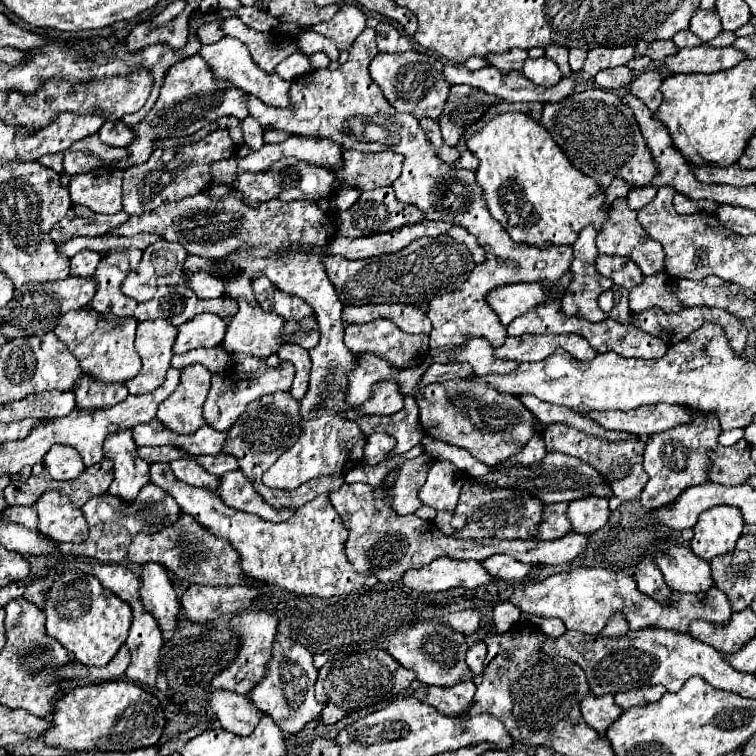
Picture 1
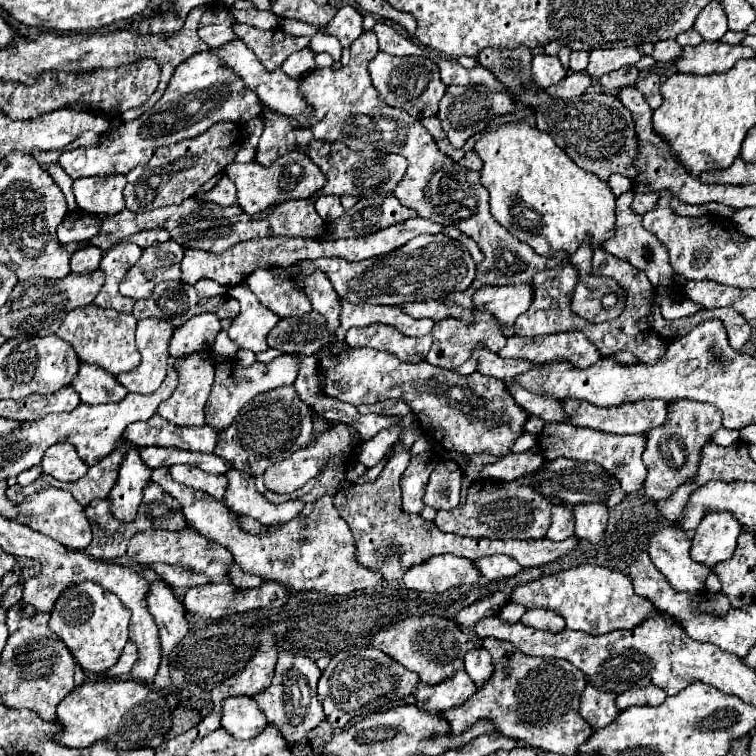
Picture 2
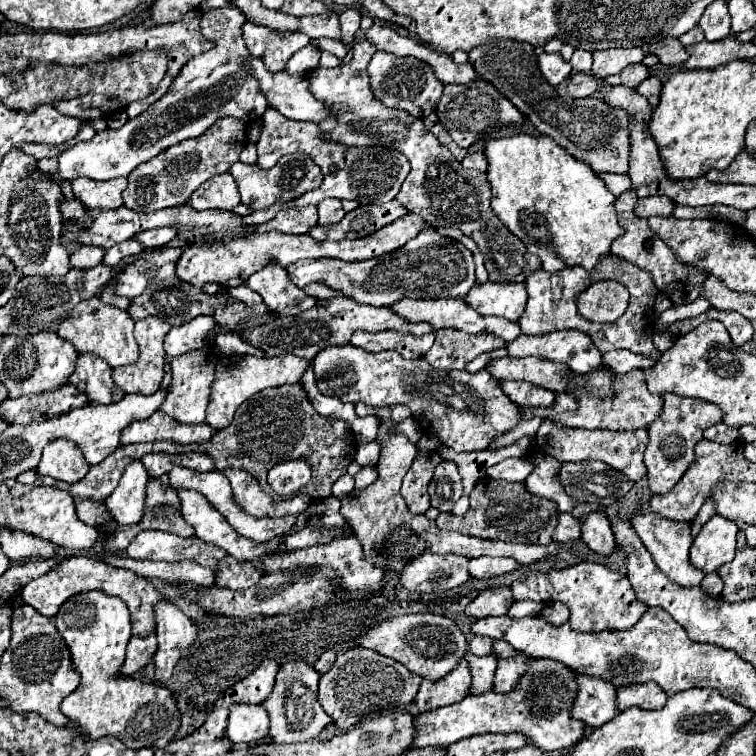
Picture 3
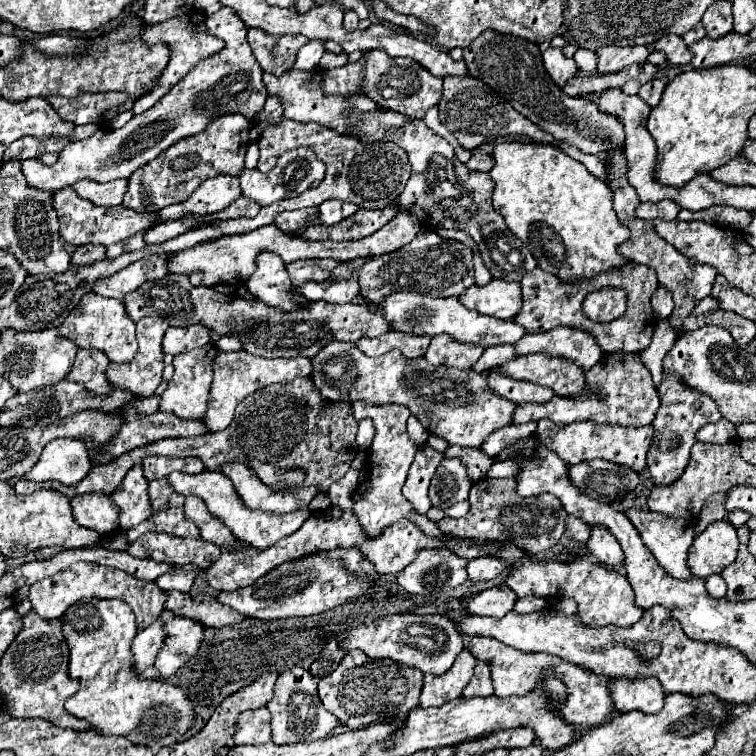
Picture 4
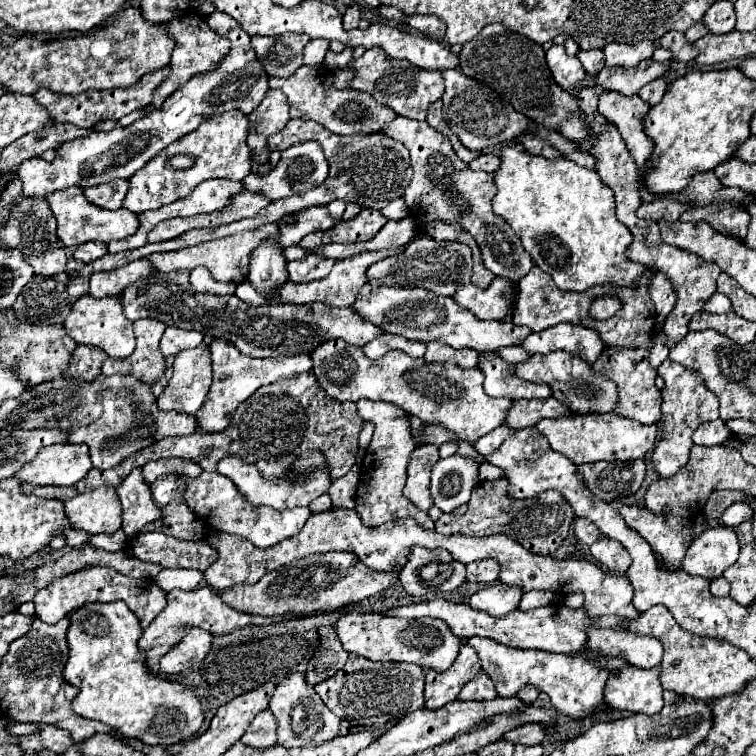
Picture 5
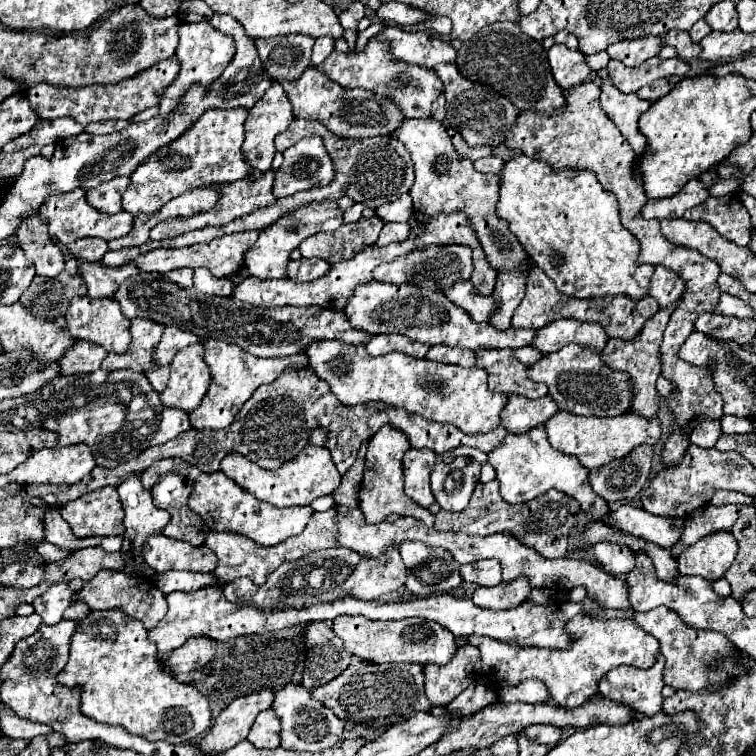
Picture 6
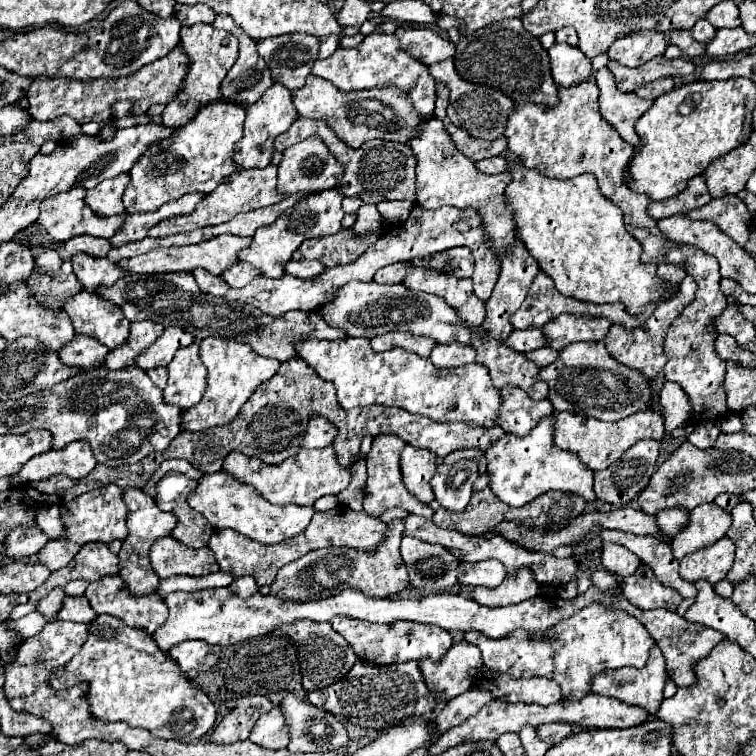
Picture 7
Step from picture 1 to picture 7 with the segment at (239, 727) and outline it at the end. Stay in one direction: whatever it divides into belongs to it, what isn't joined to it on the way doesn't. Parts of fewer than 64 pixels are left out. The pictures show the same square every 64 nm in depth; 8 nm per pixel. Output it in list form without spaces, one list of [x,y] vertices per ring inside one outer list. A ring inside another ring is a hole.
[[[272,708],[270,712],[262,714],[254,730],[250,732],[250,740],[262,748],[286,748],[290,742],[290,734],[282,710]]]

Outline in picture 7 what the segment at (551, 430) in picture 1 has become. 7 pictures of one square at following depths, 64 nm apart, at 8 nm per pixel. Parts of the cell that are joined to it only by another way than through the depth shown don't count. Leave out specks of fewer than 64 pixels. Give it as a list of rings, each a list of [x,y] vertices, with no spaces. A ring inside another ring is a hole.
[[[646,410],[642,414],[628,416],[618,422],[602,422],[594,420],[582,414],[566,414],[558,412],[556,414],[556,432],[554,432],[554,442],[562,450],[570,450],[580,456],[580,460],[590,468],[590,470],[604,470],[612,462],[616,462],[634,442],[642,438],[654,438],[660,440],[664,436],[664,418],[660,410]]]

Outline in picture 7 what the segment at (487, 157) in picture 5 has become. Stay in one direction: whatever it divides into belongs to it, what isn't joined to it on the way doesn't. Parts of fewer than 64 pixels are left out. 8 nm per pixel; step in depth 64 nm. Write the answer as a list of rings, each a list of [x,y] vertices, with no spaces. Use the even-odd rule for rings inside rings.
[[[494,156],[494,158],[484,158],[476,162],[476,168],[484,174],[502,174],[508,168],[508,162],[502,156]]]

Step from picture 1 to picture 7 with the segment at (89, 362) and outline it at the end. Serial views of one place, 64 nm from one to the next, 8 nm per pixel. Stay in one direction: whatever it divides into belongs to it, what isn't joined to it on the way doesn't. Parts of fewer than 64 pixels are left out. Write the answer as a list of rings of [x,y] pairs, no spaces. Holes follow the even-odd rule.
[[[80,292],[64,304],[74,330],[80,334],[90,334],[98,338],[104,346],[114,350],[128,338],[130,322],[118,306],[98,298],[98,294]]]

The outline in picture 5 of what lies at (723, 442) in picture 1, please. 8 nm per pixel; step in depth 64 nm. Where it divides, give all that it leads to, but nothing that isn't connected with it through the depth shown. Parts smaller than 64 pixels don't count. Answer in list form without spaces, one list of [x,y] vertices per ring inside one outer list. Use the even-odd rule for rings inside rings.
[[[718,418],[714,422],[706,422],[706,424],[698,426],[696,432],[692,434],[692,440],[694,440],[694,444],[700,444],[700,446],[718,446],[728,436],[730,436],[730,430],[724,426],[724,420]]]

